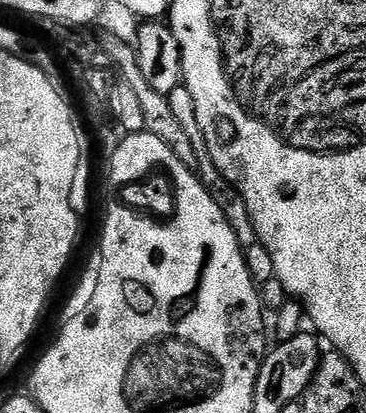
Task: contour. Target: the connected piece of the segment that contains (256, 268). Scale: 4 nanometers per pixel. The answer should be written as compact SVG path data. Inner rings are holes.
M175 85L174 91L169 91L168 99L170 108L174 113L179 125L182 126L182 131L188 136L188 140L192 140L192 152L196 152L198 157L197 173L200 175L202 182L206 185L206 189L210 191L218 200L219 206L226 211L226 219L230 221L230 226L234 229L234 236L242 247L242 253L246 260L246 265L250 267L250 273L259 283L271 281L274 278L274 269L272 268L272 260L267 252L258 243L258 237L254 232L254 226L250 223L250 218L246 215L246 206L243 205L241 198L238 197L233 186L226 180L226 175L212 164L212 160L206 155L206 147L202 144L200 136L200 126L196 124L196 110L192 104L192 96L188 96L185 86ZM262 281L262 282L261 282Z

